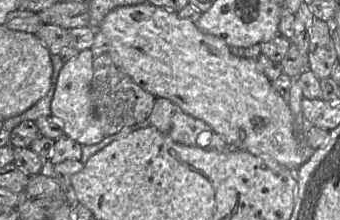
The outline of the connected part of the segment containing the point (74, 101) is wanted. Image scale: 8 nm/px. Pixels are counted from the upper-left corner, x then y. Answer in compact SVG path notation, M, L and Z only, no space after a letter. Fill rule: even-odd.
M85 49L64 63L58 75L55 92L51 101L51 115L60 119L67 136L81 145L94 145L104 139L100 122L94 113L91 98L93 79L93 55L91 49Z

